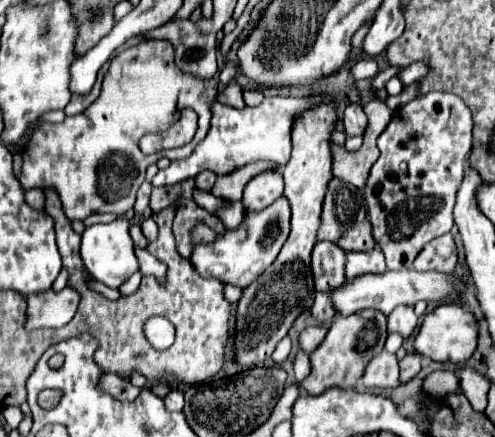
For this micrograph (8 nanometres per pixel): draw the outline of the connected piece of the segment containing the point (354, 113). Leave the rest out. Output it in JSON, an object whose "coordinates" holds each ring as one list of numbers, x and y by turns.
{"coordinates":[[359,103,347,105,347,109,343,113,343,125,345,125,345,133,349,137,365,133,365,129,367,129,367,115,365,115,365,111,363,111,363,107]]}

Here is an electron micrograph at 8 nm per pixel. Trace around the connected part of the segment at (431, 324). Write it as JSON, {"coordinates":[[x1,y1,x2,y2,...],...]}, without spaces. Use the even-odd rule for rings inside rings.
{"coordinates":[[449,303,449,305,439,305,435,307,431,313,425,315,417,335,415,335,415,351,419,355,425,355,433,361,453,361,453,363,463,363,467,361,477,345,477,321,473,317,471,311,467,311,465,307,457,305,457,303]]}

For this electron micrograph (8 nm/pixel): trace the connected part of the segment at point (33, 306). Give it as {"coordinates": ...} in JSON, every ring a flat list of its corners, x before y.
{"coordinates":[[73,287,29,295,27,329,59,329,67,325,77,311,79,299,81,295]]}

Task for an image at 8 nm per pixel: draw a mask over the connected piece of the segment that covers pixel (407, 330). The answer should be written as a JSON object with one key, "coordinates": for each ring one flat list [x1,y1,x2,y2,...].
{"coordinates":[[397,307,387,315,387,327,389,333,401,333,403,337,409,337,413,329,417,327,417,315,413,307]]}

